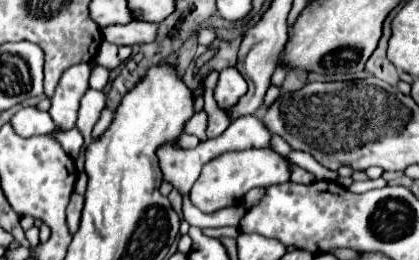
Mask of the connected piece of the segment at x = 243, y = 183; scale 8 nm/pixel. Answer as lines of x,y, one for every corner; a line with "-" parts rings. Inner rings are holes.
250,148
250,150
240,150
240,152
226,152
224,156
218,156
204,164
198,180
194,182
190,190
192,202
206,214
212,214
220,208
240,204
244,194
252,188
258,186
270,186
278,182
288,182
290,180
290,164
286,158
276,154
270,148

